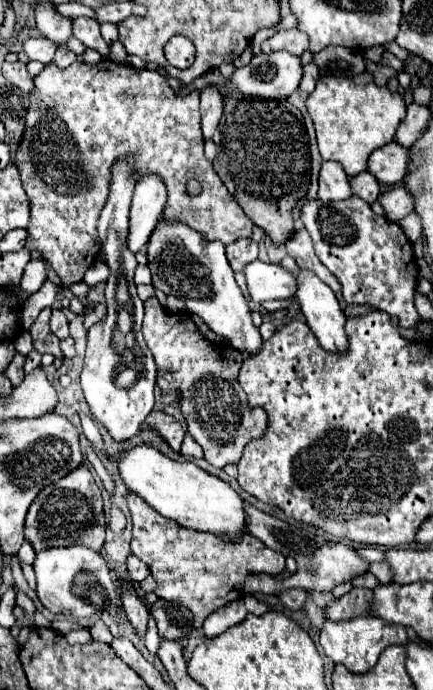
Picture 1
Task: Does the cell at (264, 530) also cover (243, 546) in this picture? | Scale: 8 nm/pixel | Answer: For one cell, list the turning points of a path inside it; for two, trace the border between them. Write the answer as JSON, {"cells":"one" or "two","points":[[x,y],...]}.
{"cells":"two","points":[[245,532],[257,537],[266,547],[282,553],[286,558]]}

